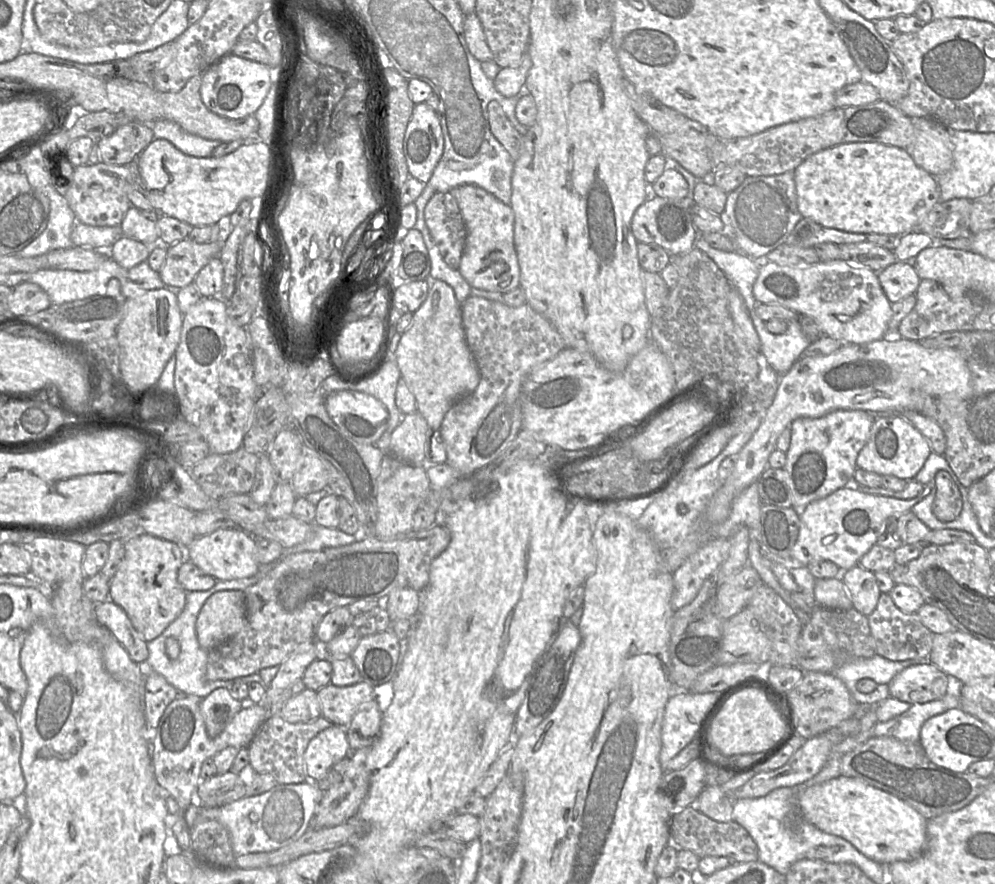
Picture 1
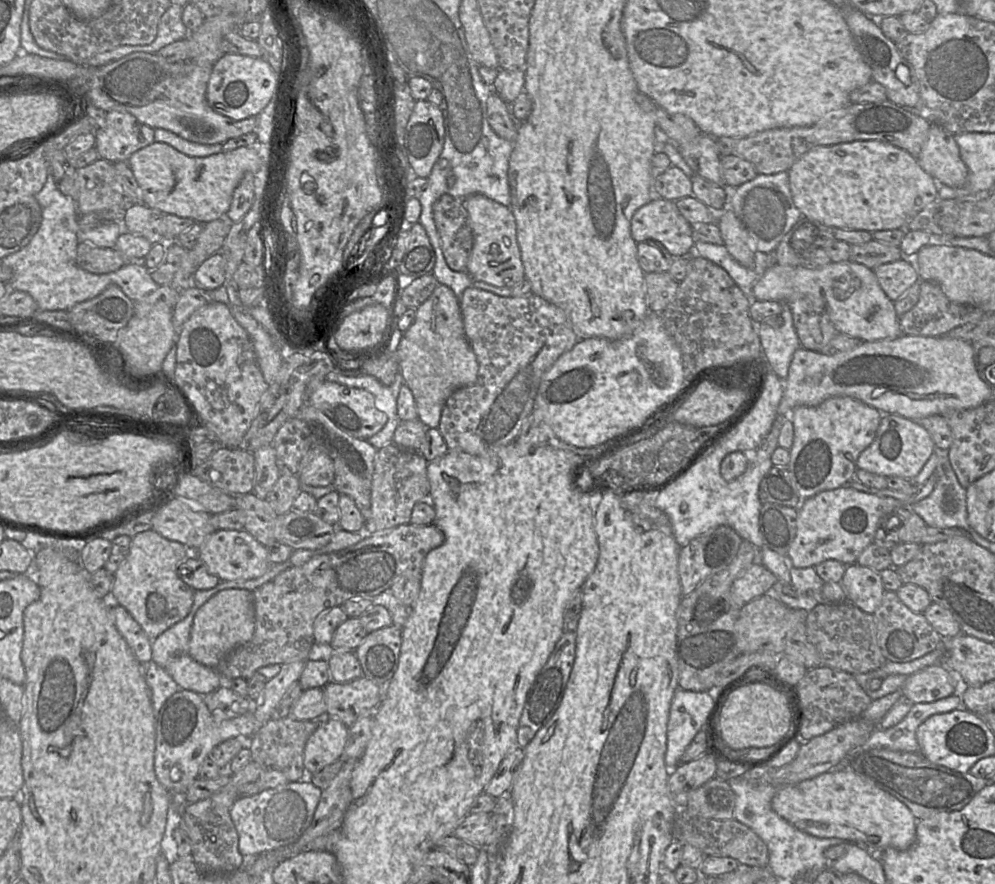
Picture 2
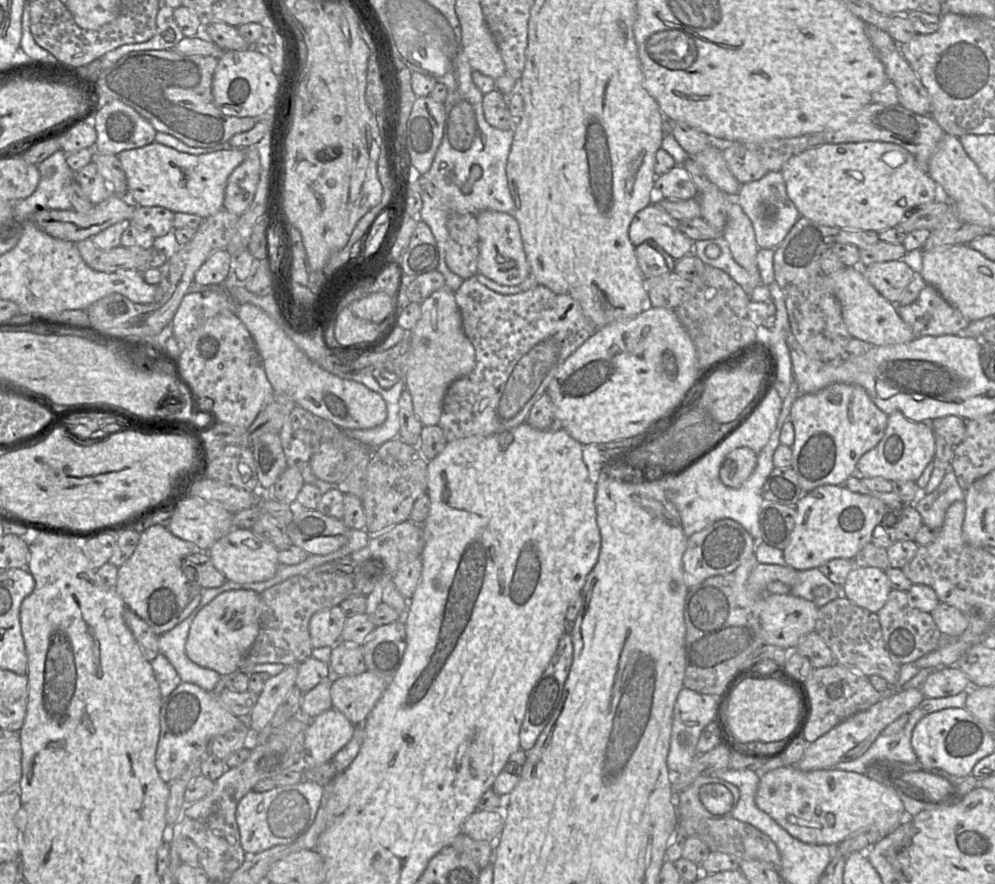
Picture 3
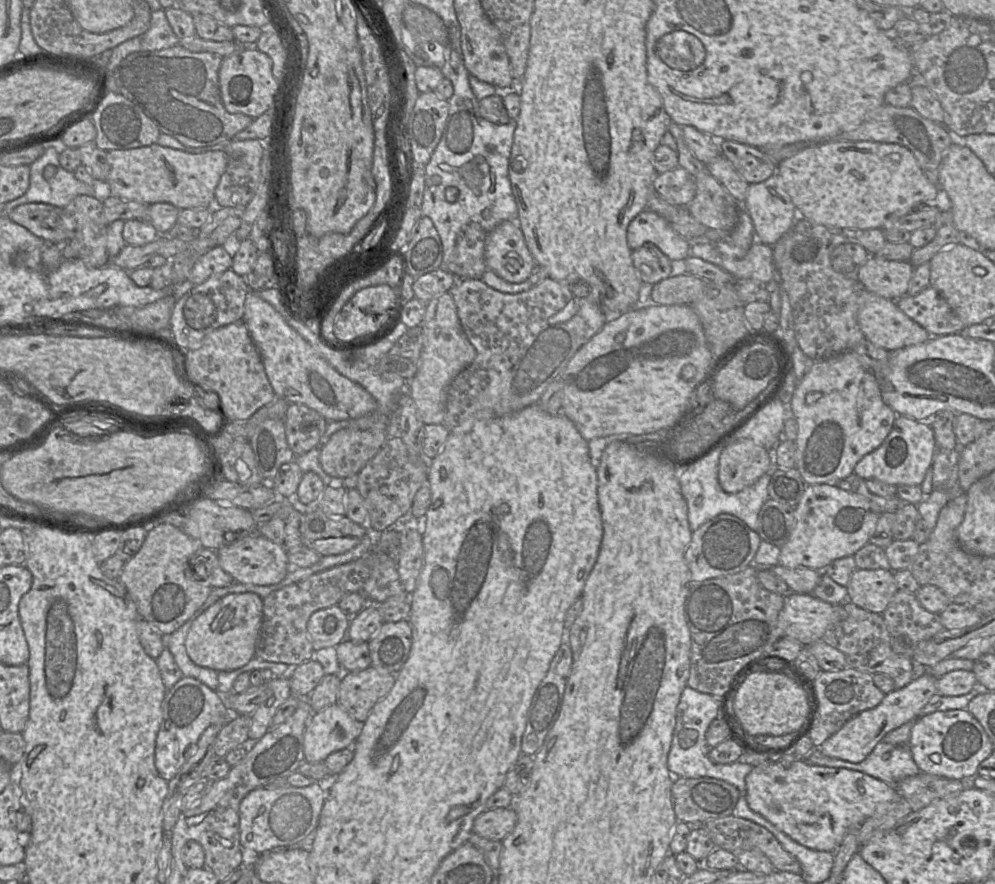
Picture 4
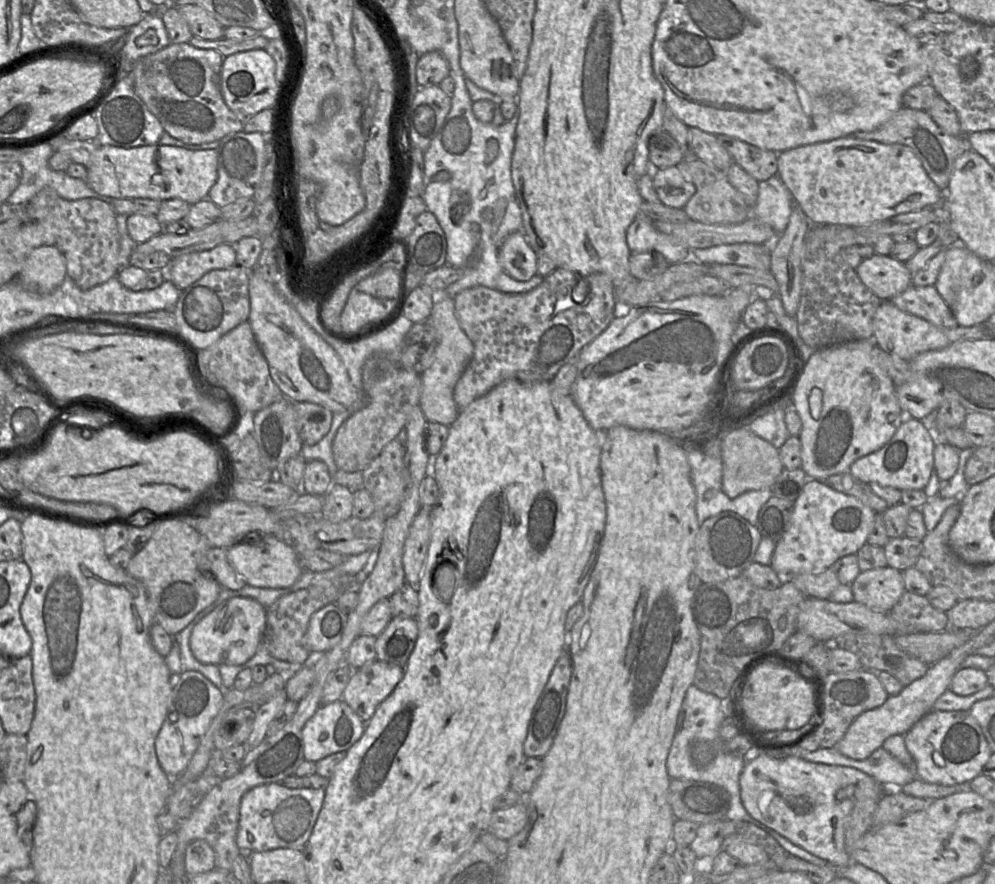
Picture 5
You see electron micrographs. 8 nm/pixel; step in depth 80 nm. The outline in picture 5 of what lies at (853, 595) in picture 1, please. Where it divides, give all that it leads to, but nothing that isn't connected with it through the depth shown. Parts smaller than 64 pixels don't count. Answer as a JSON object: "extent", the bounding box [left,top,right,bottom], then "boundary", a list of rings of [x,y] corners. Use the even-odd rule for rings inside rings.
{"extent":[850,566,906,613],"boundary":[[[889,566],[861,571],[850,587],[854,601],[884,613],[889,613],[906,591],[902,571]]]}

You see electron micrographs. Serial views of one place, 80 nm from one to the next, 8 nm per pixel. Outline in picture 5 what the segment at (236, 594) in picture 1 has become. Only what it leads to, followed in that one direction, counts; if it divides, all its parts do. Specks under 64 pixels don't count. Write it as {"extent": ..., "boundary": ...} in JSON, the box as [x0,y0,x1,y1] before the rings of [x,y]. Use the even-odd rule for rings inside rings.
{"extent":[190,597,266,665],"boundary":[[[232,597],[199,621],[190,636],[194,657],[203,664],[241,665],[251,659],[263,638],[266,609],[255,599]]]}

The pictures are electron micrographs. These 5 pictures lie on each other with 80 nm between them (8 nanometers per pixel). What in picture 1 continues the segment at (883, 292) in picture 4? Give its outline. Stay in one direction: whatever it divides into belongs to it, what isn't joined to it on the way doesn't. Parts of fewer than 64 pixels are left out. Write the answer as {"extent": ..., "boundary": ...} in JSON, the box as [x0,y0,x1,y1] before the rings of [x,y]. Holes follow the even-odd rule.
{"extent":[878,260,921,303],"boundary":[[[898,260],[878,272],[878,278],[891,303],[915,294],[921,281],[913,266]]]}

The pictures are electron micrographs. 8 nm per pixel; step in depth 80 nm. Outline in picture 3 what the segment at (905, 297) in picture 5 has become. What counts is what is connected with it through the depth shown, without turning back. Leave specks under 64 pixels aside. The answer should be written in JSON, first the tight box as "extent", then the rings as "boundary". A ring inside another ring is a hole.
{"extent":[898,284,971,337],"boundary":[[[929,284],[915,301],[898,307],[898,312],[915,337],[957,335],[971,322]]]}

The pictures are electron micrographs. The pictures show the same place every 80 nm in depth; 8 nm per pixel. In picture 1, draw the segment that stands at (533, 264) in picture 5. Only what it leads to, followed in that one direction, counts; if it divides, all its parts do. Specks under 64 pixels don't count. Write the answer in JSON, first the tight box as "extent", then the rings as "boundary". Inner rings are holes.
{"extent":[450,184,520,294],"boundary":[[[464,184],[450,191],[460,208],[466,240],[458,271],[473,288],[506,294],[520,286],[520,267],[514,247],[514,212],[484,189]]]}

